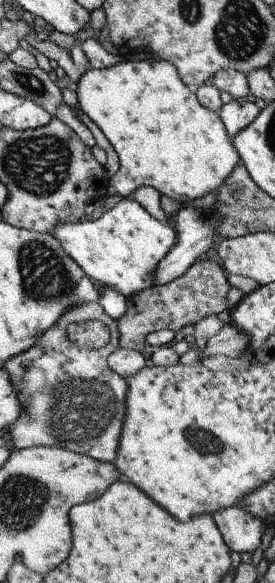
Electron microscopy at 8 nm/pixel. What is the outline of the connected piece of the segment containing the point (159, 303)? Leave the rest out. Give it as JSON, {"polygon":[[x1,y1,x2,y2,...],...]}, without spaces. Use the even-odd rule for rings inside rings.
{"polygon":[[203,257,176,280,169,284,155,285,126,298,127,312,117,321,120,347,138,352,145,349,146,337,159,330,179,332,185,326,197,324,205,316,231,310,227,302,230,285,227,274,219,264]]}

